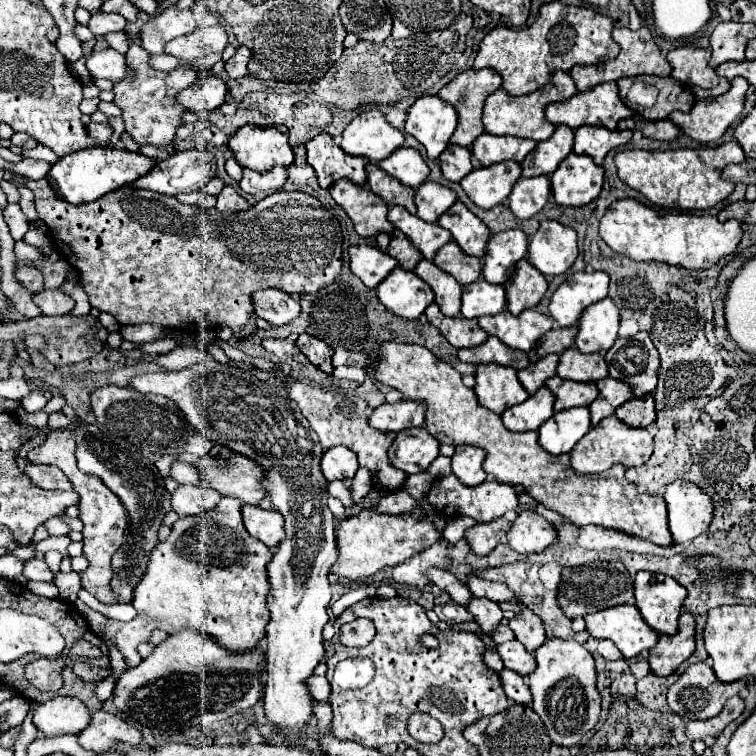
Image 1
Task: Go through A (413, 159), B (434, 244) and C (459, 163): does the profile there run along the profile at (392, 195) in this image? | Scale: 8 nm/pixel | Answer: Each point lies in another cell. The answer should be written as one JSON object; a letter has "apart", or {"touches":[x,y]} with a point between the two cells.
{"A":{"touches":[394,177]},"B":{"touches":[403,207]},"C":"apart"}

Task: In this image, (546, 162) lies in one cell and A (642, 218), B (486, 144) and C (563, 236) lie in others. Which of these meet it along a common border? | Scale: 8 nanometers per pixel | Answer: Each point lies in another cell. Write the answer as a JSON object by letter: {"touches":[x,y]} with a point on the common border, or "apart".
{"A":"apart","B":{"touches":[529,152]},"C":"apart"}

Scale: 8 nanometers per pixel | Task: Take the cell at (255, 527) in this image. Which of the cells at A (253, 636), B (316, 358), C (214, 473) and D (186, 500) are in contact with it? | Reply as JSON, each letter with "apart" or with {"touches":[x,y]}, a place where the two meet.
{"A":{"touches":[249,533]},"B":"apart","C":{"touches":[251,504]},"D":"apart"}

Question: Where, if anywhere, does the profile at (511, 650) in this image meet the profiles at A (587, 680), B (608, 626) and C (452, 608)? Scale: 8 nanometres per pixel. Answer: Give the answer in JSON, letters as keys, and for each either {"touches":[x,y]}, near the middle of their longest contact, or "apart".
{"A":{"touches":[535,666]},"B":"apart","C":"apart"}

